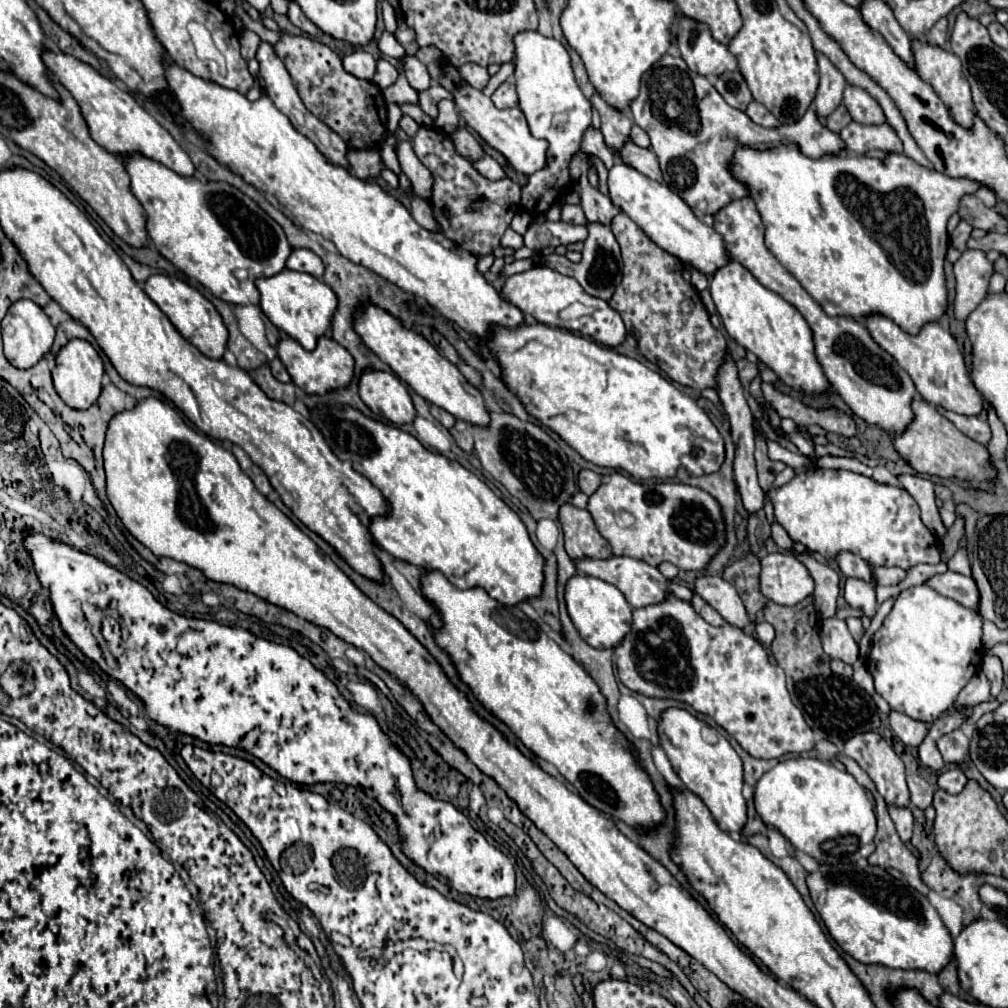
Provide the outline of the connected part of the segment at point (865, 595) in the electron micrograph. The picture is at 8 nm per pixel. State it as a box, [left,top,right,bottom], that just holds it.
[844,577,876,617]

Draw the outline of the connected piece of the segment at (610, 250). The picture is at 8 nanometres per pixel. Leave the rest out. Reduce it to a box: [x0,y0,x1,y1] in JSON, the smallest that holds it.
[544,223,622,301]

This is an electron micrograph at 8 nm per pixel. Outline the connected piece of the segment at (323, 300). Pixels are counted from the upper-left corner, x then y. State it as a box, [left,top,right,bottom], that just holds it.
[254,269,336,351]

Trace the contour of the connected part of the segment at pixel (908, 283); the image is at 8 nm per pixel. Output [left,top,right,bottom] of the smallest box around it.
[730,143,982,335]

